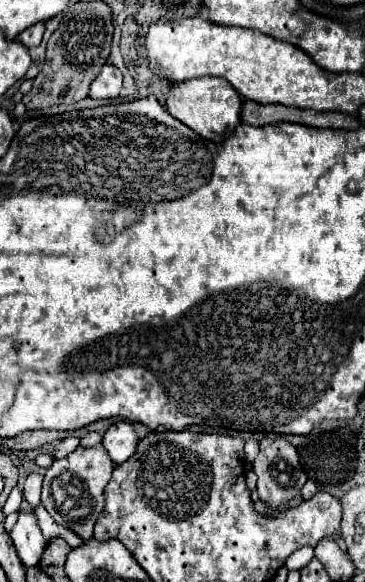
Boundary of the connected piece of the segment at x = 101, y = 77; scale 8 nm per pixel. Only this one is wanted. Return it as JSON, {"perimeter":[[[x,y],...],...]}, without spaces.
{"perimeter":[[[106,64],[90,86],[90,98],[100,98],[100,100],[116,98],[120,94],[120,88],[122,88],[120,70],[112,64]]]}

